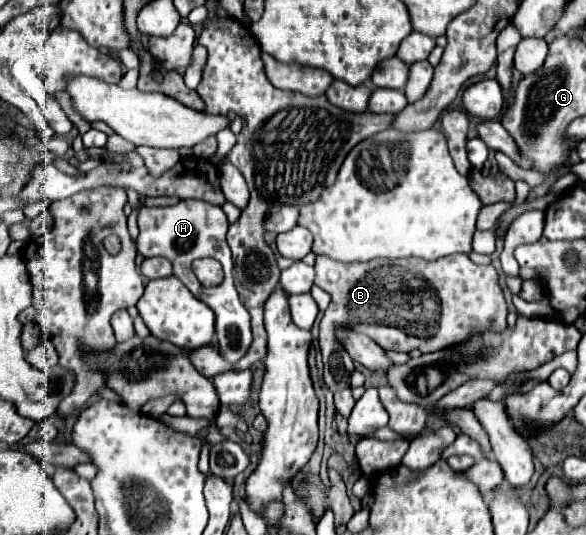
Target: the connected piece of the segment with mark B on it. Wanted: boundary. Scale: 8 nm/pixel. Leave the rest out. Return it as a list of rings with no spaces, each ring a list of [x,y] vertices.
[[[324,255],[316,257],[316,279],[314,283],[330,293],[332,301],[320,321],[320,353],[324,359],[324,383],[326,387],[336,393],[350,387],[350,373],[352,373],[352,359],[350,355],[334,341],[334,327],[346,325],[358,333],[372,337],[380,347],[392,351],[412,351],[420,349],[422,353],[440,351],[452,345],[460,345],[472,339],[480,331],[502,331],[506,325],[506,301],[504,293],[498,285],[498,271],[488,265],[476,265],[468,259],[468,255],[448,255],[436,261],[424,261],[416,257],[406,259],[374,259],[368,263],[338,263]]]

